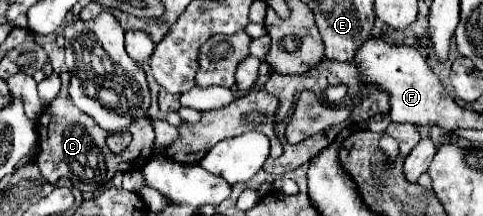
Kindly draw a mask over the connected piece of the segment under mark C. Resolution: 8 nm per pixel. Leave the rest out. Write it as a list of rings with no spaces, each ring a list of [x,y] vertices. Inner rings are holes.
[[[60,73],[62,79],[62,89],[58,93],[58,97],[46,107],[46,111],[40,117],[40,125],[38,125],[38,153],[34,157],[34,161],[38,163],[42,177],[48,183],[56,183],[60,177],[70,179],[80,191],[96,191],[96,189],[104,189],[116,171],[138,171],[142,169],[150,155],[154,153],[154,129],[150,119],[140,119],[136,123],[132,123],[128,127],[128,133],[132,135],[130,145],[122,151],[122,153],[112,153],[106,145],[106,137],[108,131],[104,131],[100,125],[96,125],[96,121],[78,111],[68,95],[68,83],[70,83],[70,73]]]

